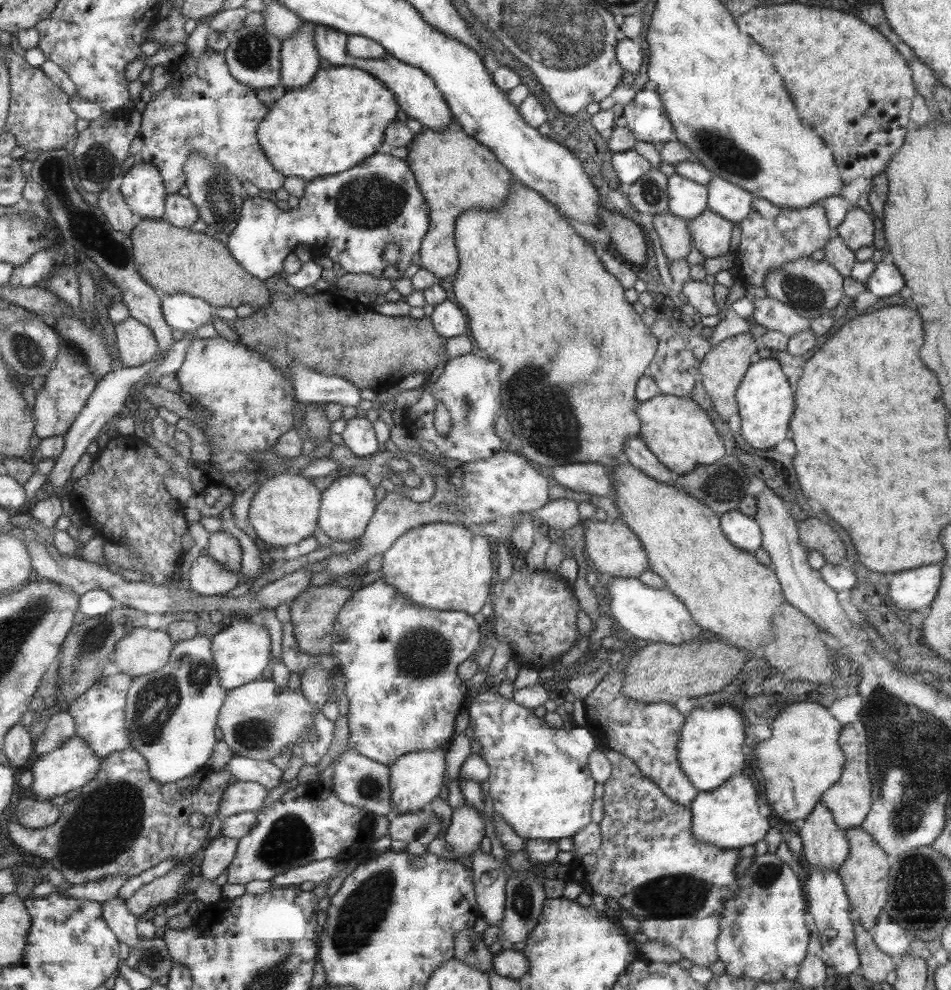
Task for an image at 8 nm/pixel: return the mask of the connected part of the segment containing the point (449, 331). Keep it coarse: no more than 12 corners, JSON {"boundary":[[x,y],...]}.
{"boundary":[[445,300],[428,317],[442,338],[464,335],[465,318]]}

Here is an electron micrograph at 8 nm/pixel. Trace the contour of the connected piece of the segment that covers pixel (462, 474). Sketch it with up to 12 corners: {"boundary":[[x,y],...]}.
{"boundary":[[499,451],[432,475],[424,502],[387,492],[346,555],[323,574],[359,576],[424,523],[507,521],[552,484]]}

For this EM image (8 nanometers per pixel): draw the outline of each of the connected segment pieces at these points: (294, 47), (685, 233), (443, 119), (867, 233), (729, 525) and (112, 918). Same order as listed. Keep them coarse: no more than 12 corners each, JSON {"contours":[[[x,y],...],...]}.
{"contours":[[[306,22],[280,41],[280,82],[306,86],[321,56]],[[668,211],[649,217],[667,260],[692,246],[688,221]],[[387,54],[348,64],[394,92],[401,112],[441,130],[453,121],[434,79]],[[854,206],[834,229],[849,250],[874,242],[873,223]],[[737,508],[720,516],[722,533],[739,550],[761,548],[761,527]],[[125,899],[103,902],[107,925],[119,942],[134,947],[139,940],[137,918],[127,911]]]}

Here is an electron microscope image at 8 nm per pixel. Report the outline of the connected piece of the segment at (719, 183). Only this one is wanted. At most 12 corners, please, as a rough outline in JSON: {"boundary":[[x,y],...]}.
{"boundary":[[715,175],[707,208],[740,223],[752,209],[750,191]]}

